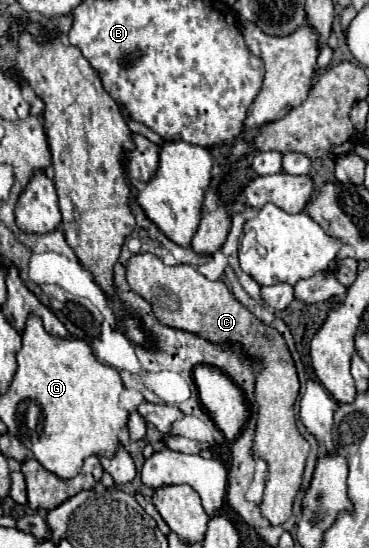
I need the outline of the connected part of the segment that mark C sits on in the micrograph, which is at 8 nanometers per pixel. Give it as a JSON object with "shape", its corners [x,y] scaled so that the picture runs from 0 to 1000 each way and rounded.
{"shape":[[[363,464],[341,482],[341,504],[352,526],[412,558],[417,577],[444,595],[531,606],[531,613],[553,613],[553,620],[575,620],[575,628],[640,628],[667,653],[710,661],[710,679],[688,697],[699,763],[683,810],[683,825],[726,847],[726,876],[715,883],[705,934],[737,960],[770,956],[791,942],[791,920],[818,887],[824,847],[840,825],[840,810],[802,781],[797,734],[813,697],[770,617],[753,602],[726,599],[672,569],[602,511],[564,511],[520,485],[450,485],[417,464]]]}

